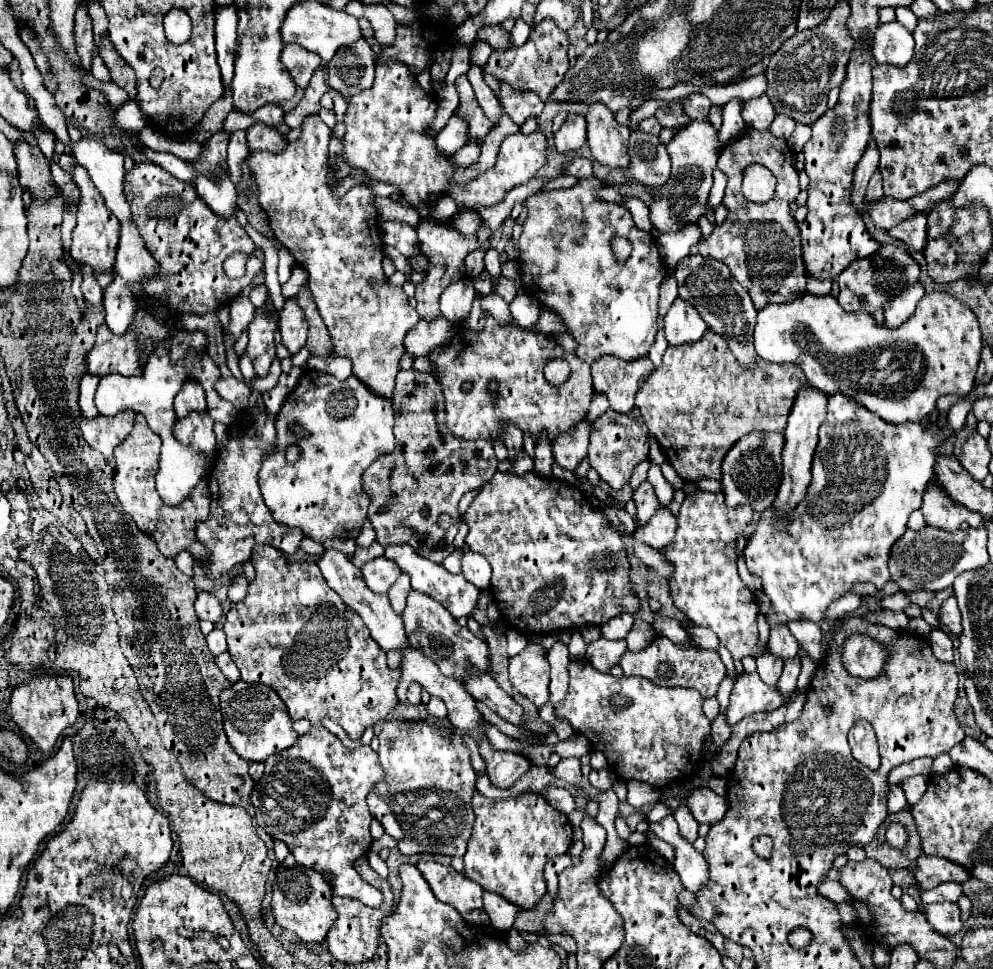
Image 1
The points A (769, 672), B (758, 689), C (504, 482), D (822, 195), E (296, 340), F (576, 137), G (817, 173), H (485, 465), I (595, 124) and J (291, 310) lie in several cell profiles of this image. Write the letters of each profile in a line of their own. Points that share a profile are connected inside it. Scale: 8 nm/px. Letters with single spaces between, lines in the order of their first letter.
A
B
C
D G
E J
F
H
I

